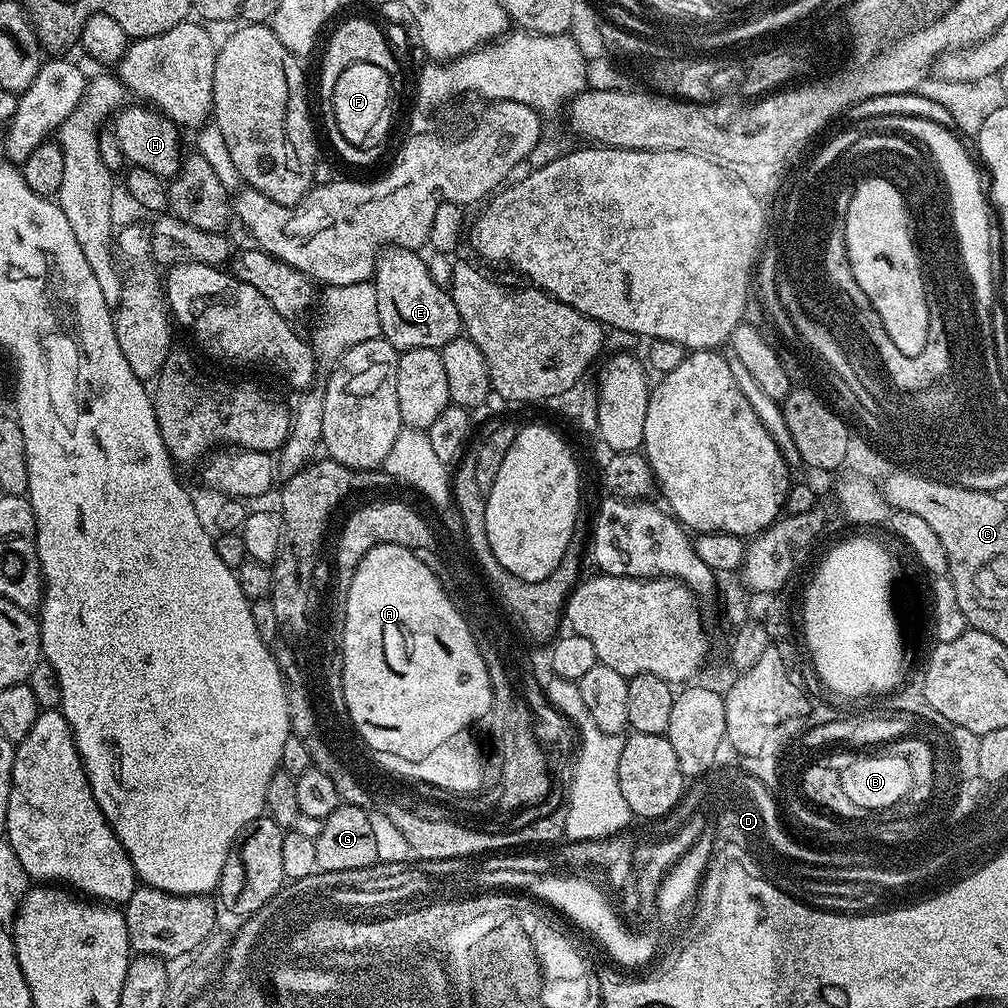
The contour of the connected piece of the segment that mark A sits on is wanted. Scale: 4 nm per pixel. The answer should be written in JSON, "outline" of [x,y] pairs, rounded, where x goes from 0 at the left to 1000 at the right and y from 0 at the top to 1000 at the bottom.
{"outline":[[[394,540],[371,542],[371,546],[367,546],[367,550],[363,550],[359,558],[355,558],[355,565],[351,565],[351,573],[347,577],[346,591],[343,593],[342,601],[341,688],[350,720],[369,745],[390,747],[394,751],[409,754],[417,754],[429,744],[438,741],[443,734],[457,729],[471,714],[476,714],[483,706],[489,705],[488,685],[482,657],[479,656],[468,626],[427,562],[421,561],[410,545],[400,544]]]}

